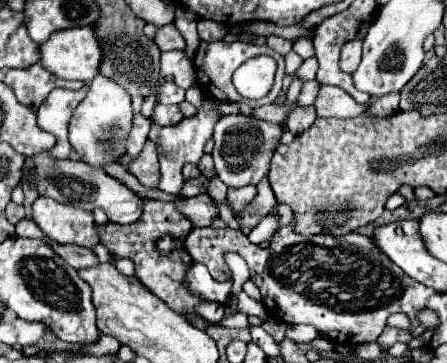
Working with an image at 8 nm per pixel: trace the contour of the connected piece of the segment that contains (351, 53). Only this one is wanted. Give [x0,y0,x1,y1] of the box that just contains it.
[340,39,362,73]

